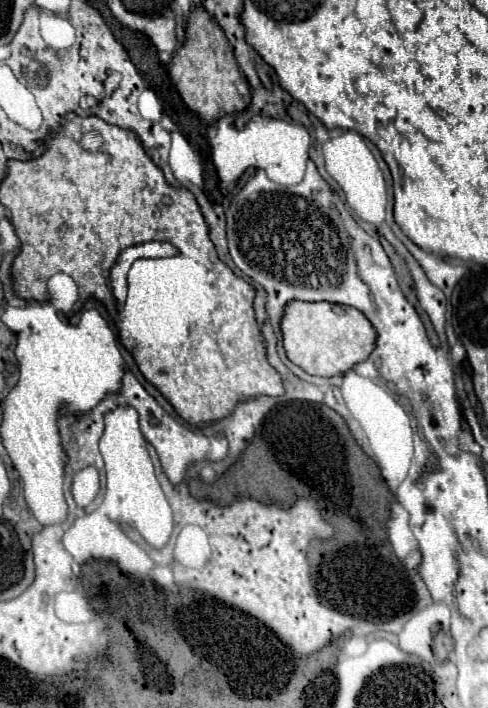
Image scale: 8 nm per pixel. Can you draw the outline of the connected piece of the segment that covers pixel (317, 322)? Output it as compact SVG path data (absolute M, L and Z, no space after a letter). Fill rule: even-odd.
M287 302L281 318L281 332L287 358L315 376L345 374L357 362L363 362L375 344L375 330L359 310L331 302Z

